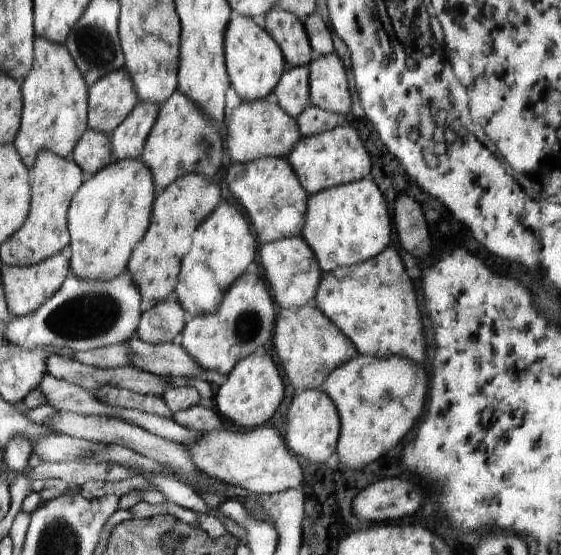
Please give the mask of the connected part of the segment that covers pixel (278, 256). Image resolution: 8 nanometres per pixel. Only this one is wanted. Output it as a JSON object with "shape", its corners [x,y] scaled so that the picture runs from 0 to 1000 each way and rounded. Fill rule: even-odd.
{"shape":[[[537,423],[478,436],[465,445],[462,465],[469,476],[471,499],[480,508],[483,533],[496,555],[531,557],[556,546],[574,486],[558,452]]]}

